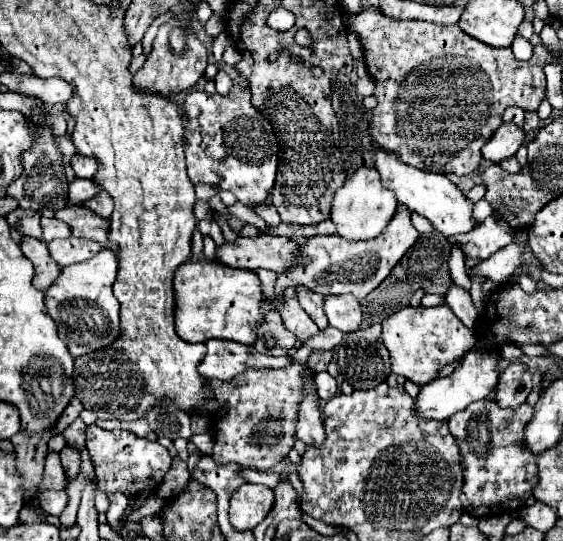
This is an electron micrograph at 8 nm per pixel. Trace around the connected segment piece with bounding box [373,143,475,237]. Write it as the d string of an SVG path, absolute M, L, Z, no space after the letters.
M373 143L373 153L375 153L375 169L381 173L383 187L391 189L401 205L427 217L431 221L431 225L447 237L467 233L467 231L471 231L471 227L475 227L475 221L471 219L473 203L445 175L429 173L429 171L421 171L417 167L405 165L395 153L389 153L387 149L379 147L377 143Z

